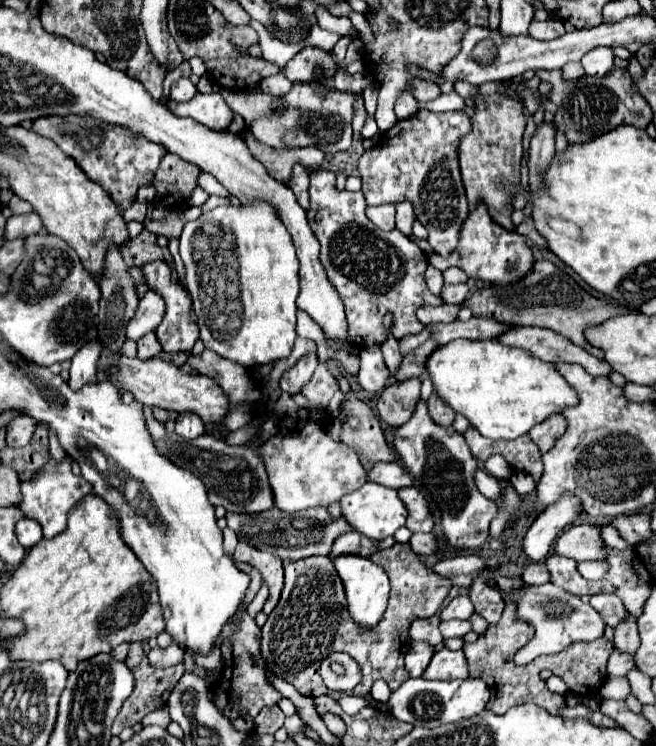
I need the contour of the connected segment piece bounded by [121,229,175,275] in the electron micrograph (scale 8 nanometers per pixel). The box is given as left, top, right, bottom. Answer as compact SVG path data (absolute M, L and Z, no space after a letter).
M143 229L135 239L127 241L123 247L121 247L121 255L123 255L123 261L127 267L143 267L145 263L151 263L151 261L167 261L167 265L171 267L171 273L175 275L175 267L173 267L173 261L171 261L171 253L163 247L157 245L157 235Z

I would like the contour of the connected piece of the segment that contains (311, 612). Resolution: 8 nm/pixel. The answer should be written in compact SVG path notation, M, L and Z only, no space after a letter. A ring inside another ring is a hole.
M395 543L385 551L391 553L387 555L387 563L383 563L383 569L387 569L387 575L391 579L389 607L387 613L383 615L383 621L379 621L379 625L371 631L355 627L351 617L347 617L345 591L339 581L339 575L335 573L333 563L327 561L327 557L283 561L283 567L287 571L285 587L277 607L267 617L265 631L261 633L261 653L267 661L269 671L275 677L291 683L299 693L307 697L327 695L319 675L319 661L325 659L329 651L345 651L359 663L363 671L363 679L353 689L353 695L367 695L377 679L385 679L391 691L399 689L399 685L403 685L409 679L405 669L405 653L411 643L407 633L409 625L413 623L413 619L431 617L441 609L443 599L451 589L451 581L439 577L431 567L419 561L419 557L411 551L407 543ZM329 629L331 629L329 647L321 643L309 645L309 637L313 633L321 635Z

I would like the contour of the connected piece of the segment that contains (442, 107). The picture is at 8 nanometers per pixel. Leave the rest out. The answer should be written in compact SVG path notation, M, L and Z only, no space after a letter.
M451 91L447 95L439 95L429 105L419 105L419 107L421 109L431 109L431 111L453 111L453 109L463 109L465 101L455 91Z

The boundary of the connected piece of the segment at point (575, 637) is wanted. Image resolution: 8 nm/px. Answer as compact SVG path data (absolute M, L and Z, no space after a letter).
M543 583L543 585L525 585L517 589L501 589L499 585L493 587L495 591L501 593L503 601L513 601L515 603L515 613L519 621L525 621L535 627L539 633L539 643L541 647L533 649L533 657L517 657L517 665L527 665L539 655L547 653L557 653L577 641L595 641L597 637L603 635L605 623L599 617L599 613L589 605L583 603L577 595L553 585L553 583Z

